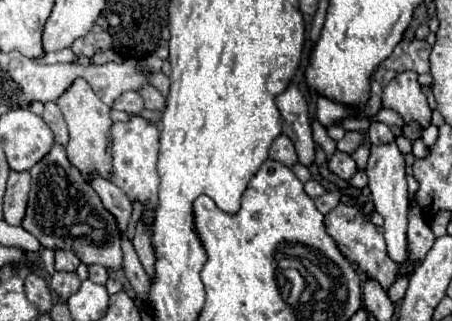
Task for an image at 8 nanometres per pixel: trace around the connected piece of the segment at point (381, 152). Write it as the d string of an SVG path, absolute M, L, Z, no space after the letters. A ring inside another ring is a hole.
M395 143L371 145L371 157L367 163L369 191L373 199L373 209L385 219L383 235L387 241L387 253L395 263L405 263L407 259L407 211L409 211L409 193L405 181L405 163L403 155Z

